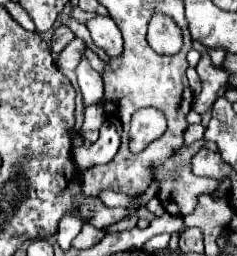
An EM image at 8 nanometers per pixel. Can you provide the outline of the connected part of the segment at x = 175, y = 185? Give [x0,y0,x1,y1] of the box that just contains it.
[153,138,220,216]

